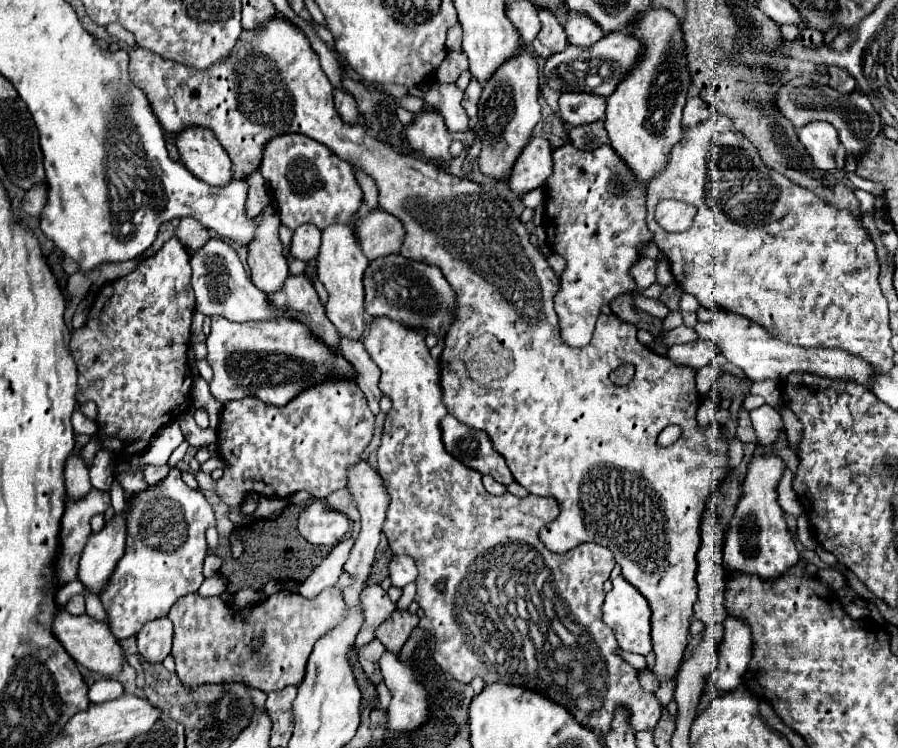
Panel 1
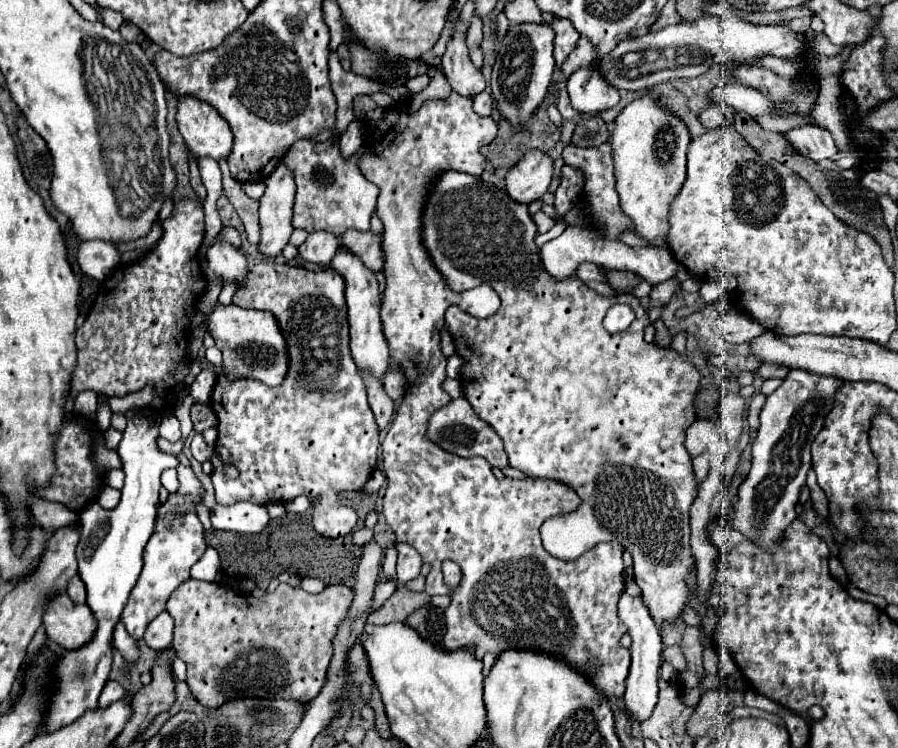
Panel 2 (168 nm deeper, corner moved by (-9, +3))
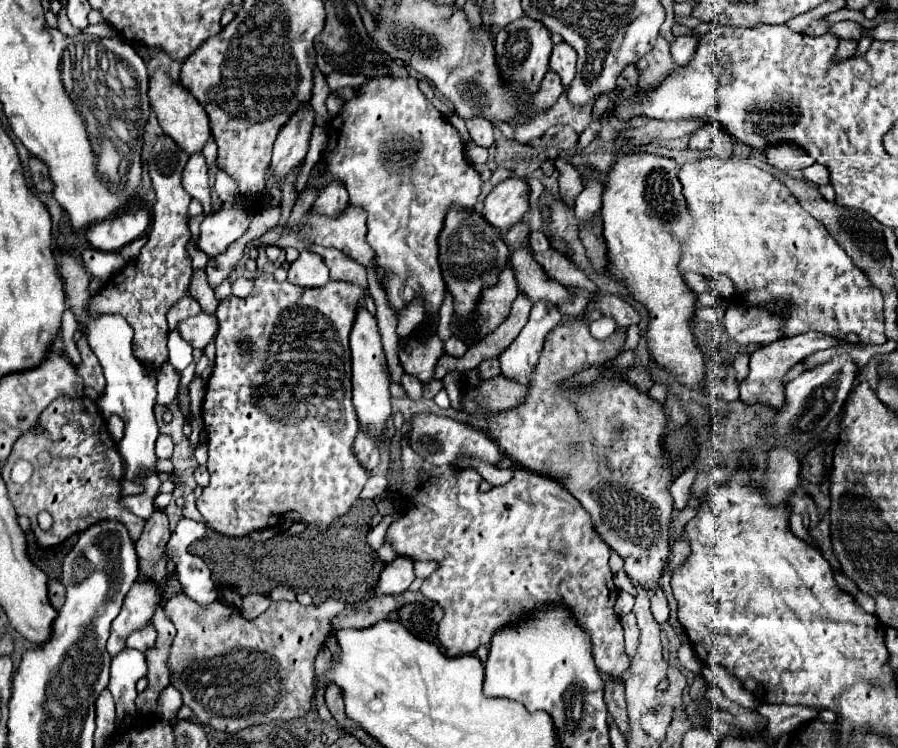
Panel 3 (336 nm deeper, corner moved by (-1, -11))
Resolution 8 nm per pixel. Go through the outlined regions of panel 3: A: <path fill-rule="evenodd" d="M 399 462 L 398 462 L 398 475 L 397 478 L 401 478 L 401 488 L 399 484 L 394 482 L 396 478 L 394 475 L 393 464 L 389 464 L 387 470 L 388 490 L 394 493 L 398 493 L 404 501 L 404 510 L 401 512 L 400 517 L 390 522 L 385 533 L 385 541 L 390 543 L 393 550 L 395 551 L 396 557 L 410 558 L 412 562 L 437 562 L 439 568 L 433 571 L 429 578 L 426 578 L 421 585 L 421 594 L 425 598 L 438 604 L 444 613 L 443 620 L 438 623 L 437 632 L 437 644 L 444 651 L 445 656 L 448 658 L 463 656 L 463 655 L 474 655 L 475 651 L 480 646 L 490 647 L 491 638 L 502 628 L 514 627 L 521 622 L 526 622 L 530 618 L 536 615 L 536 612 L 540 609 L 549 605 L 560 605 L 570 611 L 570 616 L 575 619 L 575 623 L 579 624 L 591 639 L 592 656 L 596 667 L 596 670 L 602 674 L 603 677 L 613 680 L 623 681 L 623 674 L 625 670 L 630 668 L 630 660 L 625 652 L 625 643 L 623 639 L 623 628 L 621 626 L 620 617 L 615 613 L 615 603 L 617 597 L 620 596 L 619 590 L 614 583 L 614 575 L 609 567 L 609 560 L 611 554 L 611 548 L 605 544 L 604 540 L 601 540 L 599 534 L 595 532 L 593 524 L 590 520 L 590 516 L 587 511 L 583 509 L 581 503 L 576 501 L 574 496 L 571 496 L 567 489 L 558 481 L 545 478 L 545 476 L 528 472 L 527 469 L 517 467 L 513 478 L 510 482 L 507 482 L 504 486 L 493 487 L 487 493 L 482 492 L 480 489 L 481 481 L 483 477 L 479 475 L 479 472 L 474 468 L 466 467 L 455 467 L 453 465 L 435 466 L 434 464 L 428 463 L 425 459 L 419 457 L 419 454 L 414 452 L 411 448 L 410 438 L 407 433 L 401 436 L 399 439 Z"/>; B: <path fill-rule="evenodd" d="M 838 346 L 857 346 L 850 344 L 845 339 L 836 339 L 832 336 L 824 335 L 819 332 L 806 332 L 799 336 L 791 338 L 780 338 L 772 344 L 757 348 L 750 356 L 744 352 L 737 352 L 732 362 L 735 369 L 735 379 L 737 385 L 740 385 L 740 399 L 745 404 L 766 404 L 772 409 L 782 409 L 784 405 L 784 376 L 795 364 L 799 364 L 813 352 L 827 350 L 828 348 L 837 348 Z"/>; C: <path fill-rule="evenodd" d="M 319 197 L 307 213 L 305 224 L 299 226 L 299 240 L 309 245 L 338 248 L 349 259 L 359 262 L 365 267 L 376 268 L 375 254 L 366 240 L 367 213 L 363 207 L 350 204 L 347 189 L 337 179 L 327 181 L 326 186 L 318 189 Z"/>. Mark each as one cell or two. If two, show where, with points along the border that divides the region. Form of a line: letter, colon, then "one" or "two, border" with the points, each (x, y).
A: one
B: two, border (750, 356), (747, 361), (748, 372), (740, 385)
C: two, border (349, 204), (335, 215), (326, 215), (313, 208)

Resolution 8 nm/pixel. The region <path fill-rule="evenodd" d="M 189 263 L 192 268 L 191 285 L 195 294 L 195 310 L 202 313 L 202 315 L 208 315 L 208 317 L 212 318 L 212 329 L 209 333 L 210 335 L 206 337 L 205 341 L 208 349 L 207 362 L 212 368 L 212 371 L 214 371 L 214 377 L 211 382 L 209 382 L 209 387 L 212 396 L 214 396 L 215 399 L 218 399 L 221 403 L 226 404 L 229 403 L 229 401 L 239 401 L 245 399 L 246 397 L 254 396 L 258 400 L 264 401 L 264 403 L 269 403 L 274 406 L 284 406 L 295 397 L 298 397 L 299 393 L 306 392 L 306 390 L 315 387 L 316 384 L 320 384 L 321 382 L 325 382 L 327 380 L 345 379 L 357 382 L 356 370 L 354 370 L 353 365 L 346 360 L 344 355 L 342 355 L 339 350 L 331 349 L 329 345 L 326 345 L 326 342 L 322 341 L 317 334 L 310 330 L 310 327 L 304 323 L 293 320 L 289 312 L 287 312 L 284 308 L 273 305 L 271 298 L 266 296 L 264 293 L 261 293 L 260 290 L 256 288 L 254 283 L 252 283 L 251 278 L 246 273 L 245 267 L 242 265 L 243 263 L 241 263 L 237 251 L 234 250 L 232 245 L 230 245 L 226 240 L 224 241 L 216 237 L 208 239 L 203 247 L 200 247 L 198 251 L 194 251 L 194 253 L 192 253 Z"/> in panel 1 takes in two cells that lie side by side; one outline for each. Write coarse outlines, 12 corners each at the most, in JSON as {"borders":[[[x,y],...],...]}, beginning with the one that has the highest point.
{"borders":[[[212,237],[189,263],[195,310],[228,321],[291,320]],[[212,318],[221,403],[284,406],[356,370],[296,320]]]}

